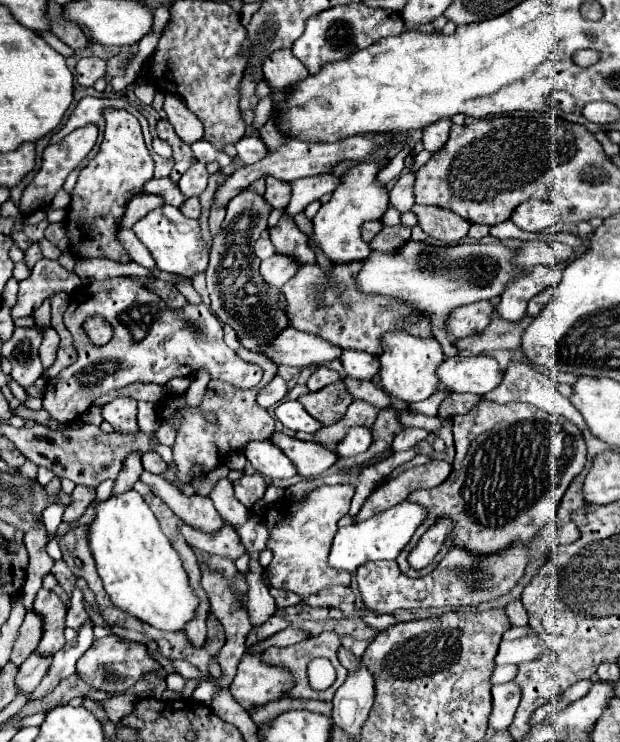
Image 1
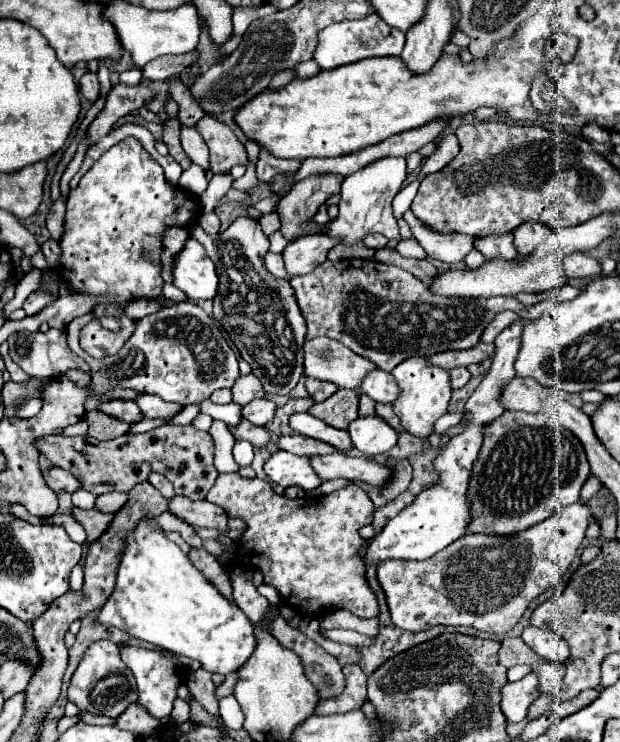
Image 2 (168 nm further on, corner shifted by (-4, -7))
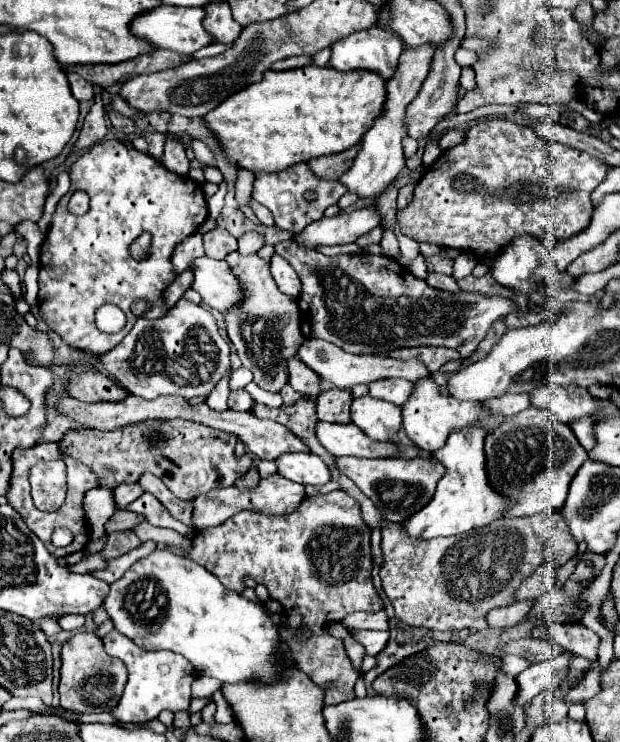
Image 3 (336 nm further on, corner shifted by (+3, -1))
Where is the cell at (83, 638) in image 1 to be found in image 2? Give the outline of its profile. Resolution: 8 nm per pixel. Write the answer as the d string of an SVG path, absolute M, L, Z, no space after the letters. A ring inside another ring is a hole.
M154 515L142 517L136 529L128 533L116 587L100 609L96 623L114 625L140 641L196 659L204 669L220 675L240 669L256 647L254 625L244 611L226 601L192 567L188 555L166 537Z

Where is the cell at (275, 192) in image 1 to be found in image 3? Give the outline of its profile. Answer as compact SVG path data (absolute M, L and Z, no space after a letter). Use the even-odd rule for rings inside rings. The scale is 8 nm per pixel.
M245 233L239 239L239 249L237 251L241 255L251 255L251 253L257 253L261 247L263 247L263 237L259 233Z

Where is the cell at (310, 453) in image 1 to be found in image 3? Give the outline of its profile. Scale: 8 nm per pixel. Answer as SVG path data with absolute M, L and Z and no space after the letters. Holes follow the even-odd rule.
M339 457L337 467L373 501L387 521L403 523L417 511L421 511L435 495L437 481L445 475L445 467L433 457L415 459L359 459Z

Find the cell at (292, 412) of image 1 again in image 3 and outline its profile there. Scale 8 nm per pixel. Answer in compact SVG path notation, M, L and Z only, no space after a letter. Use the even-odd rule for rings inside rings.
M317 423L317 439L319 443L333 455L353 455L353 457L369 457L369 459L383 459L383 457L397 457L399 449L393 441L373 441L369 439L357 425L347 423Z

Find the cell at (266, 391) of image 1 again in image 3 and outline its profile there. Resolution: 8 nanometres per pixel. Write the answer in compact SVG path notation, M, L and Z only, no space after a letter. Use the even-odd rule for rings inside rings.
M237 389L237 391L229 393L227 403L229 403L229 409L233 409L233 411L249 411L253 405L253 399L245 389Z

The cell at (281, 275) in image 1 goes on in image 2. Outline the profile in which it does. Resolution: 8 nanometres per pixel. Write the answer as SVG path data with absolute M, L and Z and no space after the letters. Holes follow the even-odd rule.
M316 233L304 235L298 241L288 243L288 247L282 251L288 277L292 279L292 277L314 271L320 263L326 261L326 253L334 245L336 243L332 243L332 239L328 239L326 235L316 235Z

